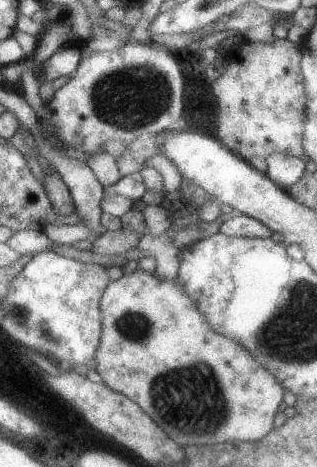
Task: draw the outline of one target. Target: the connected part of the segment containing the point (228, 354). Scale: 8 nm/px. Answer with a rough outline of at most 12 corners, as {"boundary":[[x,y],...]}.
{"boundary":[[180,277],[109,284],[100,380],[177,443],[254,442],[284,387]]}

